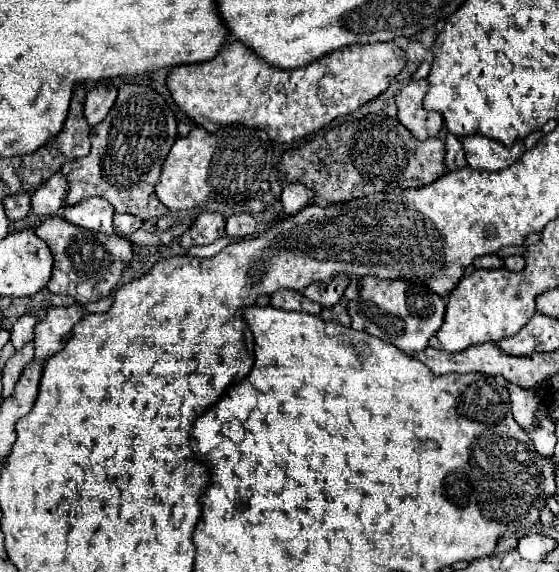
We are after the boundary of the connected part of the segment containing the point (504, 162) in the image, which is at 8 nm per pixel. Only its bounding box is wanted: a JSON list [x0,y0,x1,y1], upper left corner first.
[461,134,525,170]

